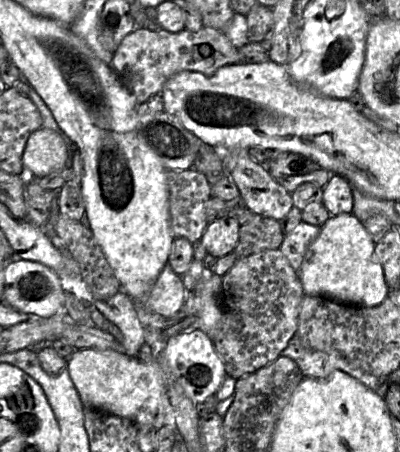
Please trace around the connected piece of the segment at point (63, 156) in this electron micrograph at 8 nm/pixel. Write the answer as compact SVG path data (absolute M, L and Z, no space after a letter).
M42 127L29 136L22 161L25 168L21 175L22 178L27 178L29 174L35 177L46 177L59 172L69 164L69 144L67 139L62 132Z

